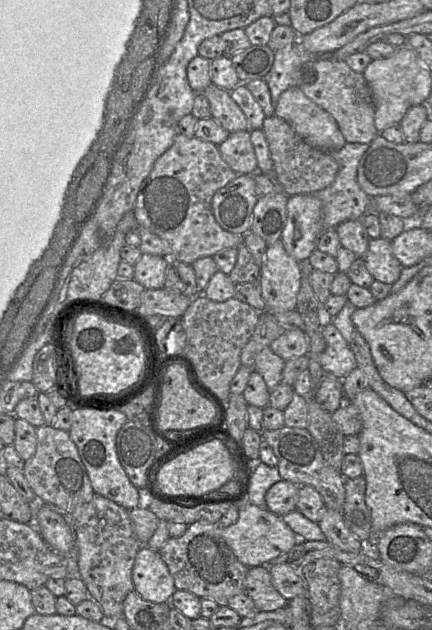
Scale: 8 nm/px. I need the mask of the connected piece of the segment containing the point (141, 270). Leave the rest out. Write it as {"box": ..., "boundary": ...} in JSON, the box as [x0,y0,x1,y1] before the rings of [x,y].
{"box":[134,253,170,289],"boundary":[[[143,253],[134,265],[134,279],[145,289],[164,288],[169,266],[170,258]]]}

